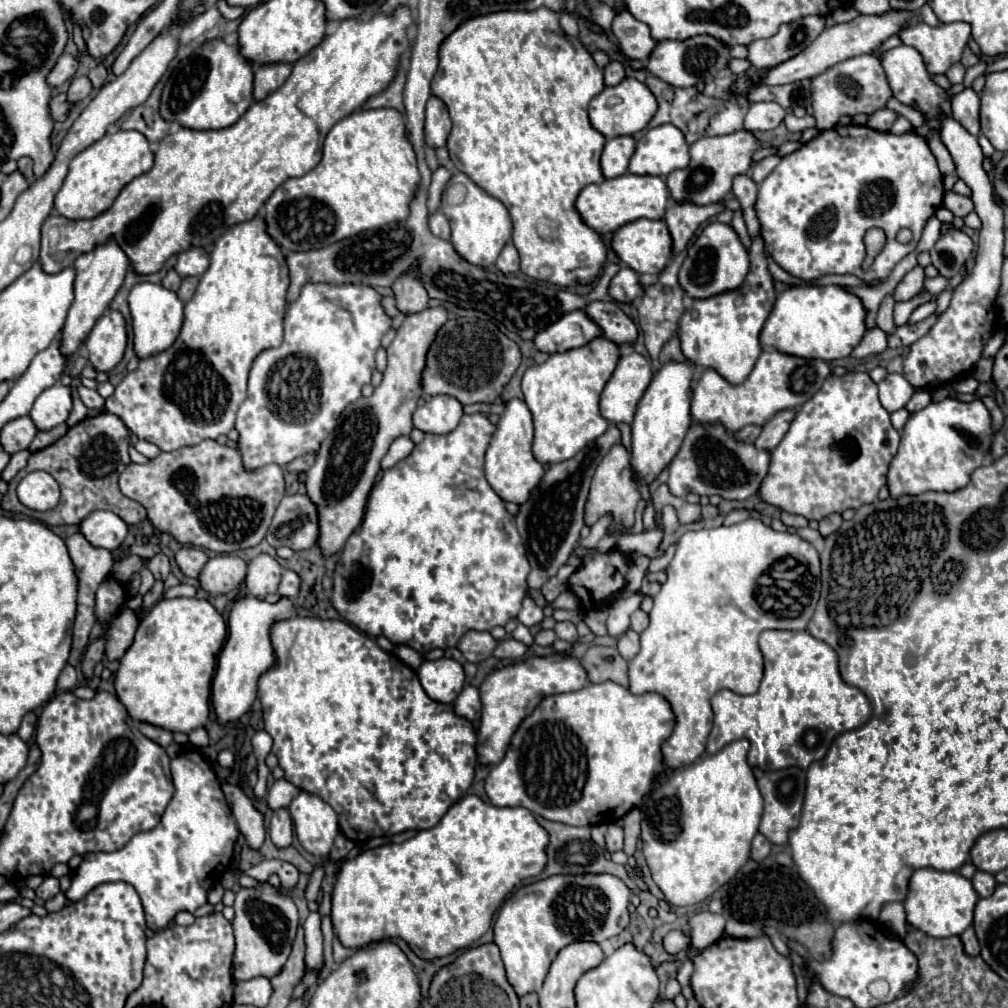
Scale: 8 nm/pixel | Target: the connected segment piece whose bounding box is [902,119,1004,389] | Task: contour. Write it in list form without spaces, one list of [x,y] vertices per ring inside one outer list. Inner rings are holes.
[[[944,119],[940,127],[940,137],[948,151],[952,153],[956,161],[956,173],[962,181],[968,183],[972,189],[972,201],[976,207],[976,213],[982,219],[982,231],[978,241],[978,253],[976,263],[970,275],[954,289],[952,301],[948,309],[936,317],[936,323],[930,327],[930,331],[910,345],[910,351],[904,357],[904,375],[916,389],[938,389],[942,385],[952,383],[954,379],[962,379],[972,373],[974,365],[982,357],[984,341],[988,341],[990,335],[996,331],[996,295],[1000,289],[1000,269],[1004,261],[1004,215],[1002,205],[992,195],[992,183],[982,169],[982,149],[978,145],[978,139],[964,131],[960,123],[954,119]]]

